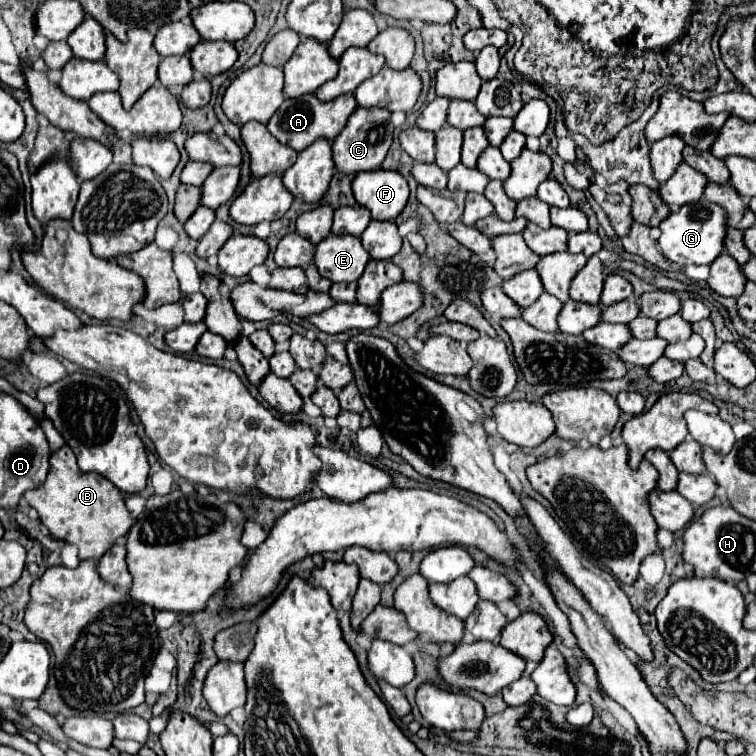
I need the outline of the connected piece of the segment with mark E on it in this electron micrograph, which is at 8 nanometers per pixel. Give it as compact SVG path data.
M330 233L316 245L314 263L318 265L318 271L322 277L334 281L334 283L350 283L360 279L364 273L364 267L370 259L370 253L362 249L362 243L358 237L338 237Z

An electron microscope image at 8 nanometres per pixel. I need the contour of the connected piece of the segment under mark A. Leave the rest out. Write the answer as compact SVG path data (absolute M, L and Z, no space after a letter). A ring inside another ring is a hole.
M308 93L304 97L296 97L296 99L286 99L278 113L274 113L274 117L268 121L268 131L284 145L290 145L296 151L306 149L310 143L314 143L318 137L324 137L328 141L332 141L336 137L336 133L340 133L338 129L342 129L350 117L350 113L358 107L358 103L354 101L352 93L346 93L342 97L336 97L334 101L318 101L318 97L314 93Z

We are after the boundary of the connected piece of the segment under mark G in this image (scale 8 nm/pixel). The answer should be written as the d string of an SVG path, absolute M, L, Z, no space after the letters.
M702 197L700 201L682 205L680 211L670 213L670 217L666 217L660 223L660 229L662 229L662 235L658 239L658 245L662 247L662 253L666 259L674 261L680 267L686 267L690 263L710 265L724 251L722 241L726 237L726 209Z

